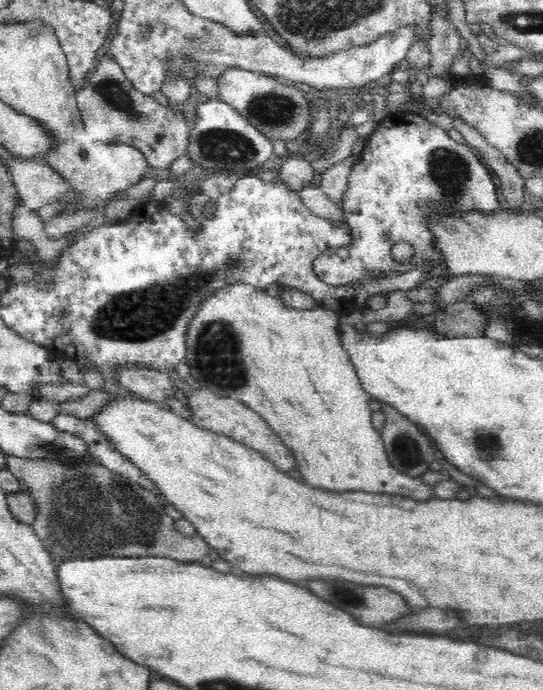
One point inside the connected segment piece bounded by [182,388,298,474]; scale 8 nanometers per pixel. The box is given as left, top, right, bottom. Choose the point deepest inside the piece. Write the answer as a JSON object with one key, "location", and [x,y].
{"location":[225,416]}

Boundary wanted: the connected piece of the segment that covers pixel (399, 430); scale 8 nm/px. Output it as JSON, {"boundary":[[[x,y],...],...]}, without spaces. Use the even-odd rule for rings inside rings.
{"boundary":[[[384,404],[381,439],[390,464],[414,478],[425,478],[428,465],[435,459],[430,439],[395,408]]]}

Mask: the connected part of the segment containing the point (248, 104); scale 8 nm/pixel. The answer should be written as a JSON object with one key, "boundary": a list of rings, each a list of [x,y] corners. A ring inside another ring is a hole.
{"boundary":[[[230,70],[218,78],[222,101],[234,107],[268,140],[282,140],[286,145],[306,134],[312,120],[311,98],[306,88],[262,72]]]}

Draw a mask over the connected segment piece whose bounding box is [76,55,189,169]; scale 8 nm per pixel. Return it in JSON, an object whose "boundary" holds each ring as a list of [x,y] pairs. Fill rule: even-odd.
{"boundary":[[[102,55],[94,71],[78,87],[76,95],[84,128],[93,139],[103,143],[124,143],[139,150],[149,166],[167,168],[187,149],[189,128],[186,116],[171,106],[158,103],[152,95],[138,92],[124,76],[121,66]]]}

